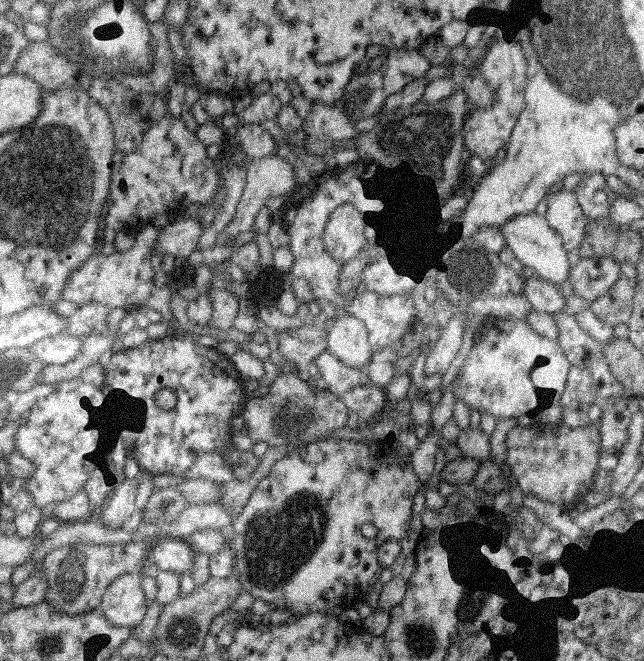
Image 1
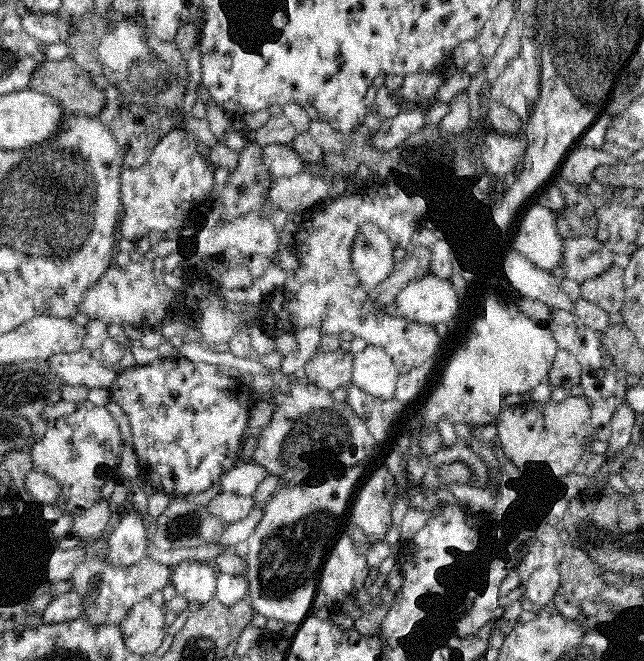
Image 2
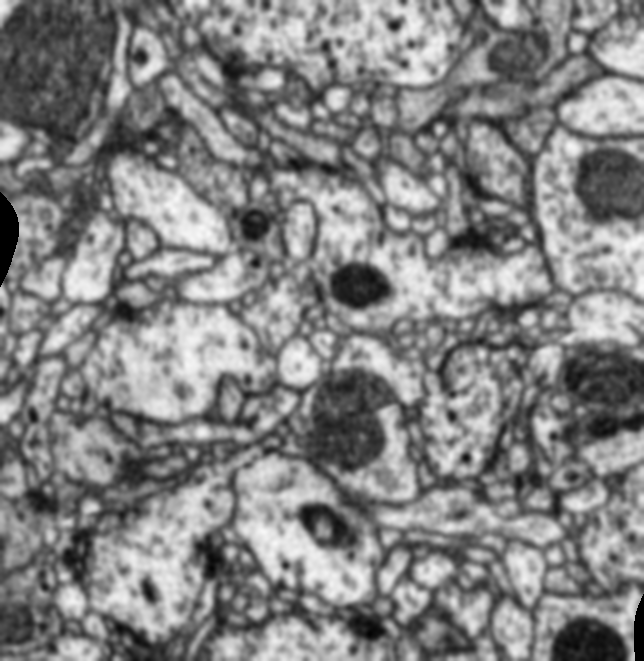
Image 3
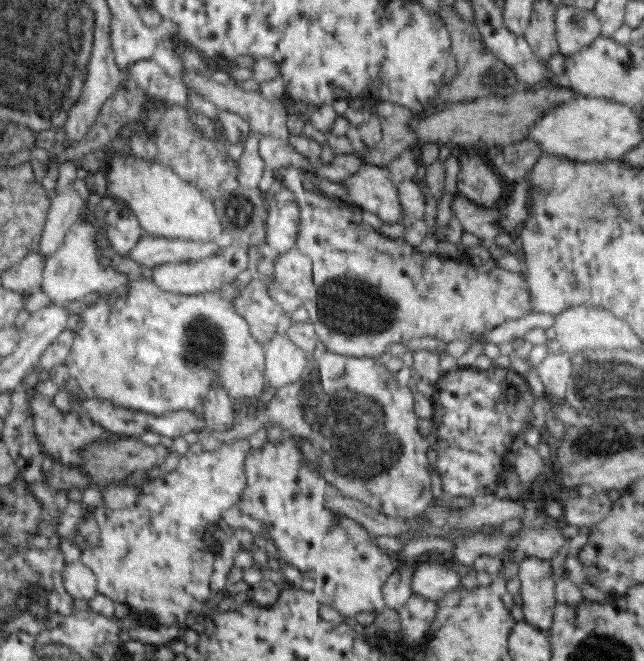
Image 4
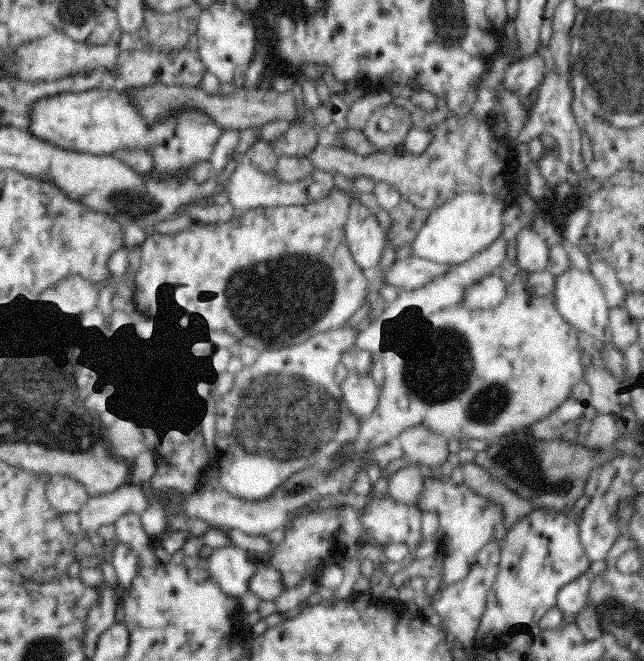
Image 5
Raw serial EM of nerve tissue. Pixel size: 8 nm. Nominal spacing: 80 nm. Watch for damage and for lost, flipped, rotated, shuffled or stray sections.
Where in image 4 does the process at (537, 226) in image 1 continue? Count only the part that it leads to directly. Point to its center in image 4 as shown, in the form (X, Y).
(72, 273)

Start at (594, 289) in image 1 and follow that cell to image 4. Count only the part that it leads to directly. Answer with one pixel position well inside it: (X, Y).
(25, 277)

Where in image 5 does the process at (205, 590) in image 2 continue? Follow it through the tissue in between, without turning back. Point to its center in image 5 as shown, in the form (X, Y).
(232, 568)

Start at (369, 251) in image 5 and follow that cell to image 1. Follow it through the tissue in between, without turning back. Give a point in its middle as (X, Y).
(344, 237)

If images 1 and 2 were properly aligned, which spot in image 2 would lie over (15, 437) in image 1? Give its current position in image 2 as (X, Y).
(23, 453)

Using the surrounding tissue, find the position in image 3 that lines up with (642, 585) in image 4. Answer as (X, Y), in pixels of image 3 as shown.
(629, 575)

